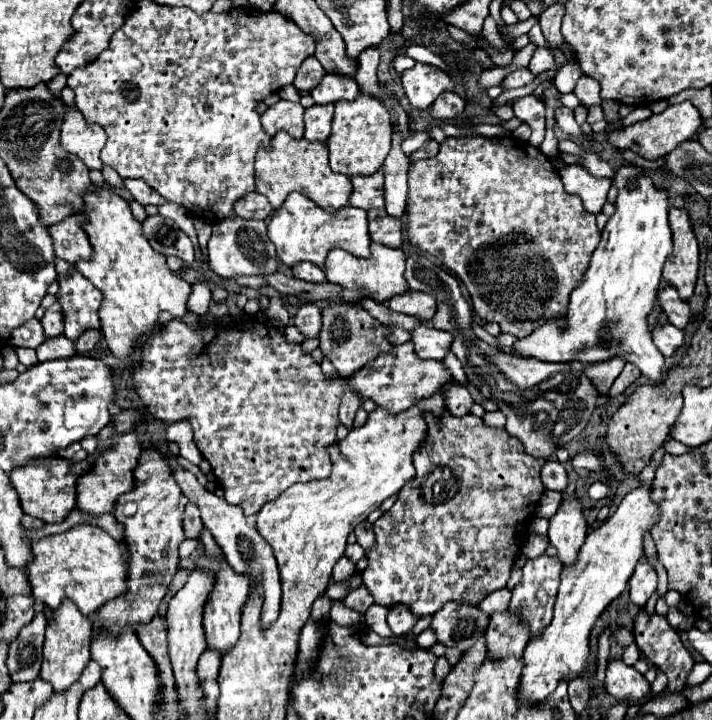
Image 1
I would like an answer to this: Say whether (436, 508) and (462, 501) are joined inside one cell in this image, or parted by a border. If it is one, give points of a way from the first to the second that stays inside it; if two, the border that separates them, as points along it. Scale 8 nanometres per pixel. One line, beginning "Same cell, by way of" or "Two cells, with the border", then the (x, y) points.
Same cell, by way of (449, 504)

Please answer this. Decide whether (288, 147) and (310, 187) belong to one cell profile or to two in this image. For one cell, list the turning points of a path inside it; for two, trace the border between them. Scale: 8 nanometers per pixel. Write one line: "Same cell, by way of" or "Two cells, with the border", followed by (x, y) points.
Same cell, by way of (300, 164)

